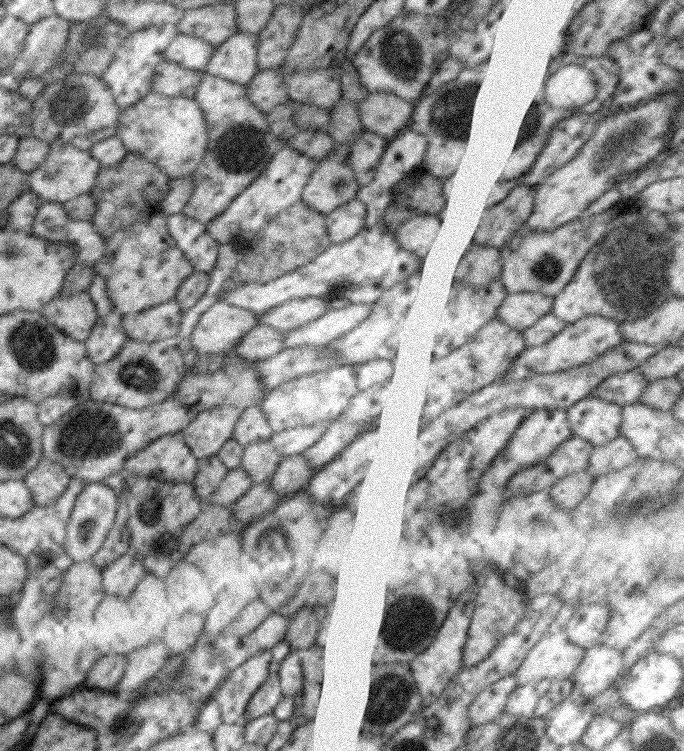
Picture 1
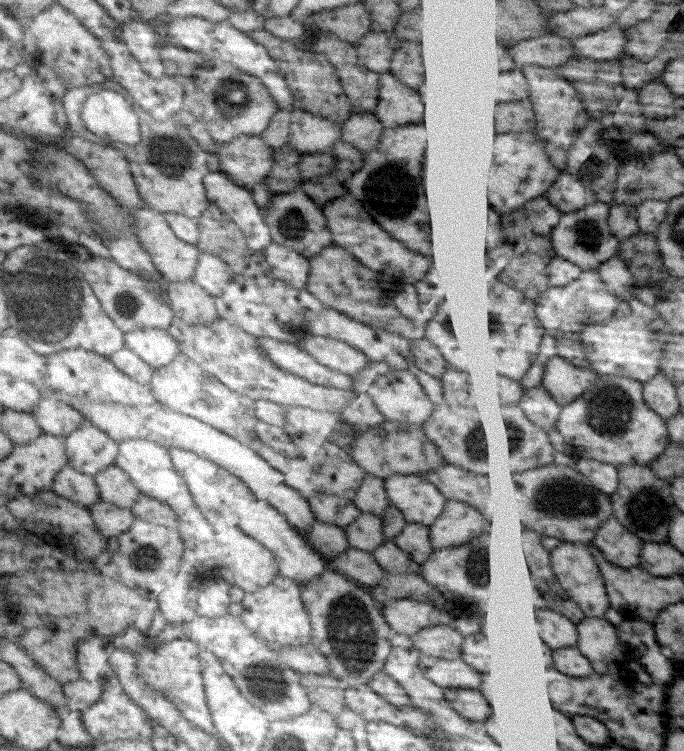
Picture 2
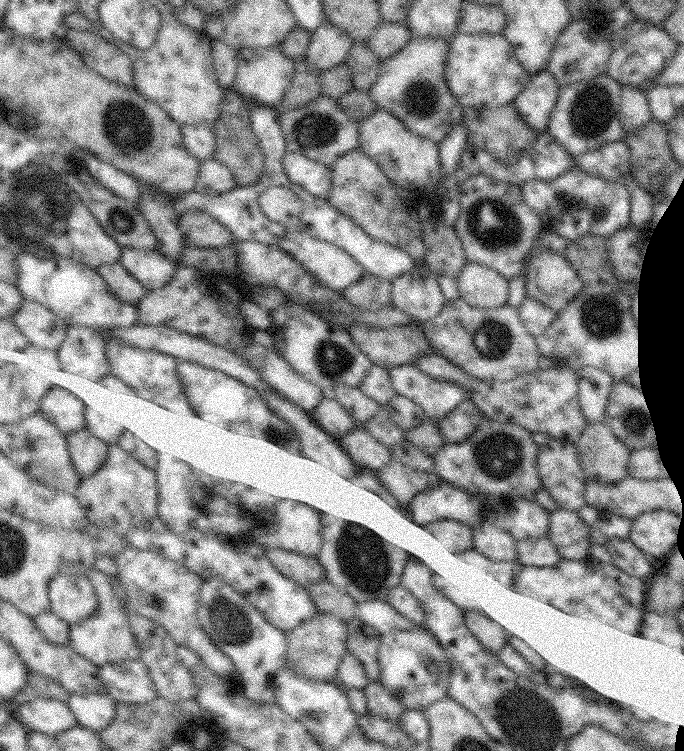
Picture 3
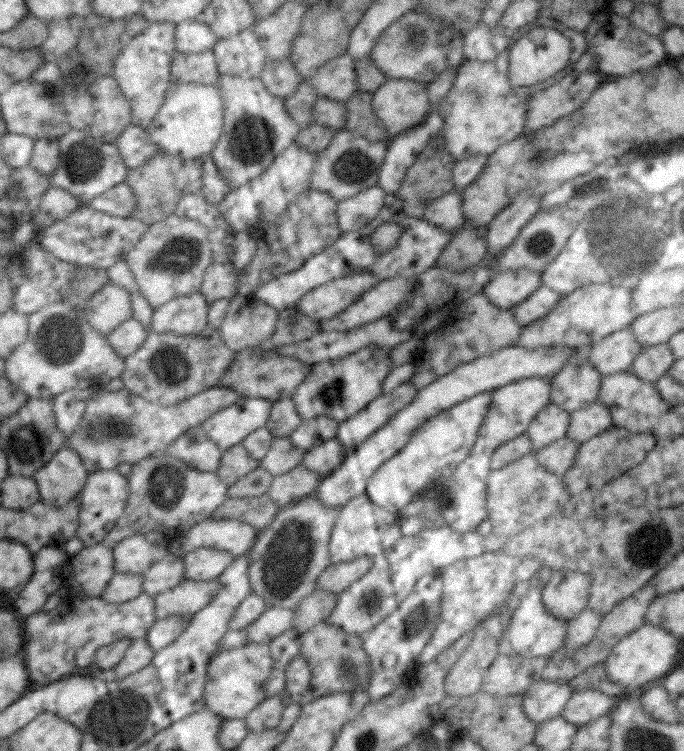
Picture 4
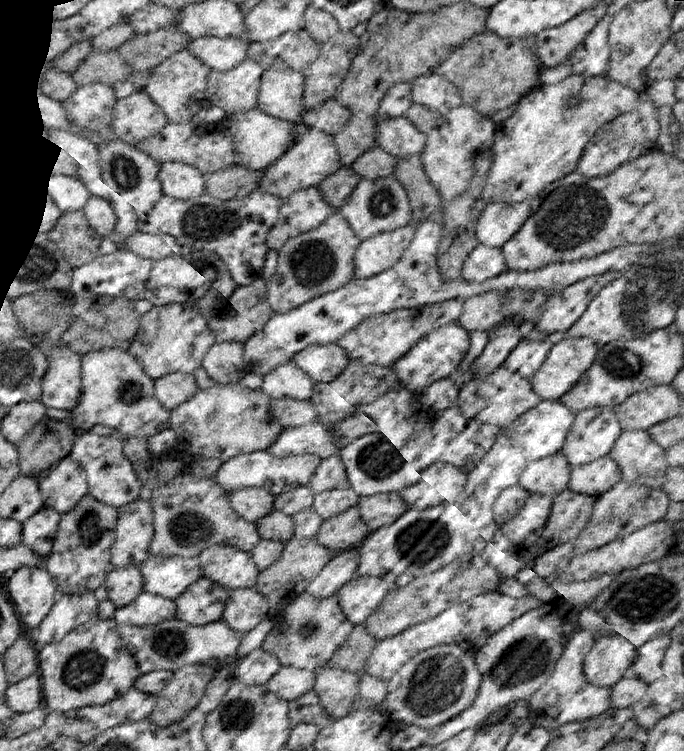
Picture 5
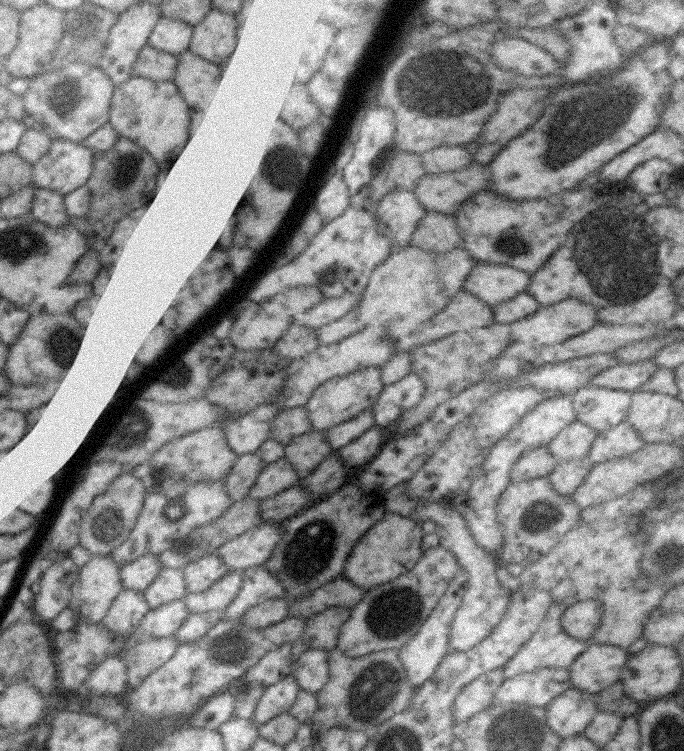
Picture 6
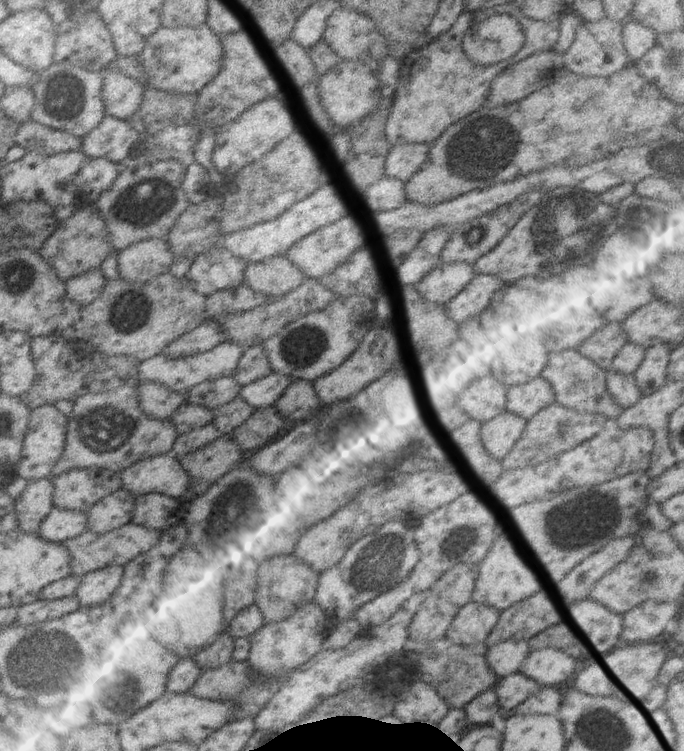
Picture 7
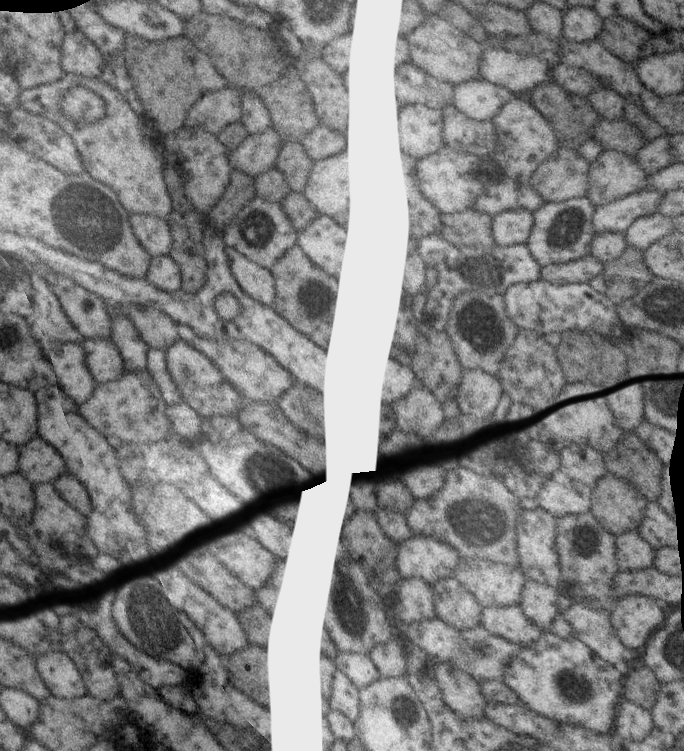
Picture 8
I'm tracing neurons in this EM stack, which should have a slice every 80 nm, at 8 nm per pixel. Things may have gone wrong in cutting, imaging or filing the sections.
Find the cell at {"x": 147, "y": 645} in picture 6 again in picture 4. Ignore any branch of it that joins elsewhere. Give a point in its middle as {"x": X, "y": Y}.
{"x": 140, "y": 654}

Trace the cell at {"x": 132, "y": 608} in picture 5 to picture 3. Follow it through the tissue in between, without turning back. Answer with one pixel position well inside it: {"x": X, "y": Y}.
{"x": 538, "y": 552}

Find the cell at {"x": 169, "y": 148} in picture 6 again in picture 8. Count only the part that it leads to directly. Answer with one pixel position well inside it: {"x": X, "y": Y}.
{"x": 451, "y": 181}

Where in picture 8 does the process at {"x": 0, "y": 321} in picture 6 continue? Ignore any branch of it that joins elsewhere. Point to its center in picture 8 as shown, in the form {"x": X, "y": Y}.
{"x": 623, "y": 396}

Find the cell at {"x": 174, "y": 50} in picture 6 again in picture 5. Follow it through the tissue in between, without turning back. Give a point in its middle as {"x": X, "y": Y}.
{"x": 220, "y": 54}

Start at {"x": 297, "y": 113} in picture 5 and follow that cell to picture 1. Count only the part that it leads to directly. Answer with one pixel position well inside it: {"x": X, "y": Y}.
{"x": 235, "y": 60}

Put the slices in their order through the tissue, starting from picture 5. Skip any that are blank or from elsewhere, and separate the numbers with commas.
5, 8, 7, 3, 4, 2, 1, 6

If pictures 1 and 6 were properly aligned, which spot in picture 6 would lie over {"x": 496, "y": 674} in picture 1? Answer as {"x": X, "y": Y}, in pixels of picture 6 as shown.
{"x": 490, "y": 663}

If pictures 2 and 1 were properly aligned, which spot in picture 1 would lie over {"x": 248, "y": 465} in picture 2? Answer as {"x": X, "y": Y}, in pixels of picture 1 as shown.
{"x": 439, "y": 432}

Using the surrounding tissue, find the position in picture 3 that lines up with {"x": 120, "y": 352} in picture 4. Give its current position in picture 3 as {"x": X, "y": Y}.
{"x": 543, "y": 328}

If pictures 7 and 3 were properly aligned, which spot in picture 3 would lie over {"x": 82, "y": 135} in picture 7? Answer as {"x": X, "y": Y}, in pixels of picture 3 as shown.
{"x": 562, "y": 153}

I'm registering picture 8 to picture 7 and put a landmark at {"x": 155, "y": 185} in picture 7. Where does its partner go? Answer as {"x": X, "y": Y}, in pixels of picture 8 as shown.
{"x": 475, "y": 310}

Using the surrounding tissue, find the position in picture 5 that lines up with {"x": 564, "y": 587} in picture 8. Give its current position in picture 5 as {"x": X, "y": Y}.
{"x": 101, "y": 573}

